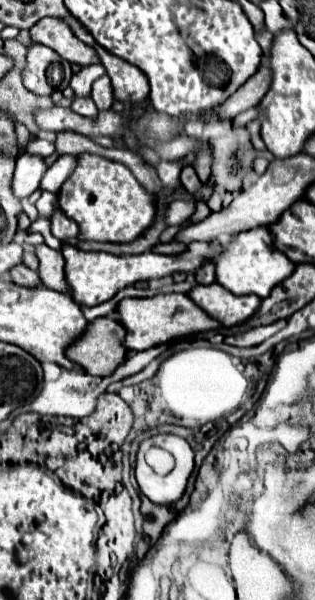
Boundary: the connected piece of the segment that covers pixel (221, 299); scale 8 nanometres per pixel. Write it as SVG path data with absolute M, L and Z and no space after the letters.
M218 283L196 285L188 295L210 317L220 321L228 329L248 321L258 311L262 301L258 295L234 295Z

